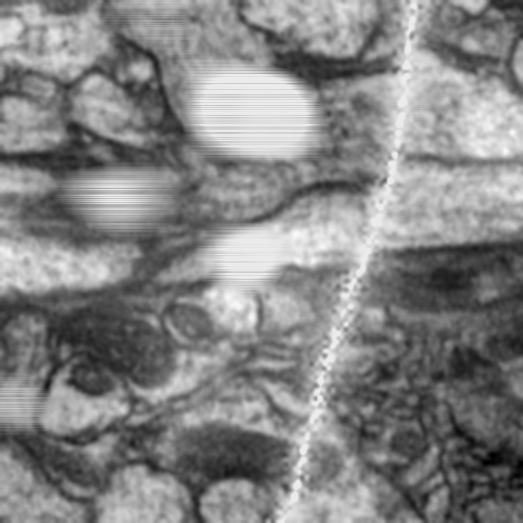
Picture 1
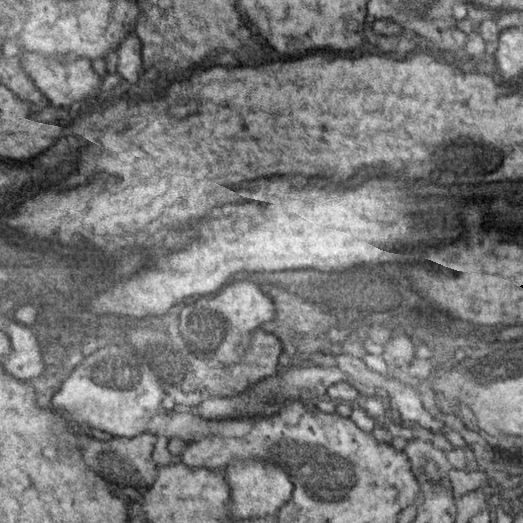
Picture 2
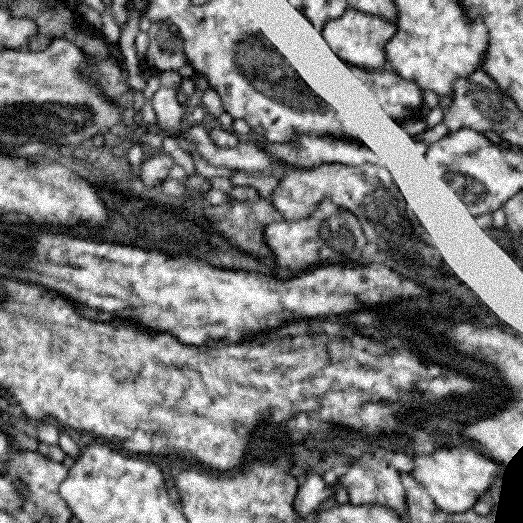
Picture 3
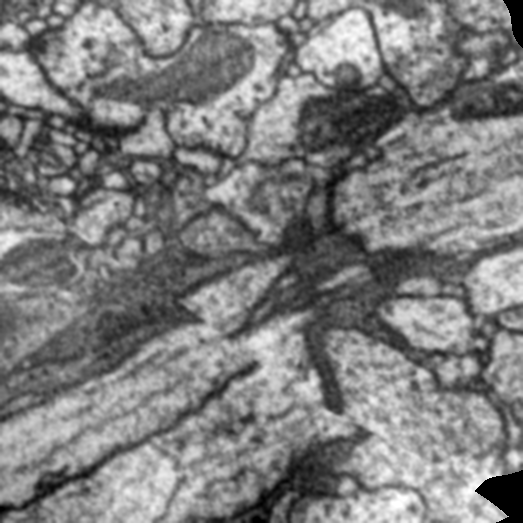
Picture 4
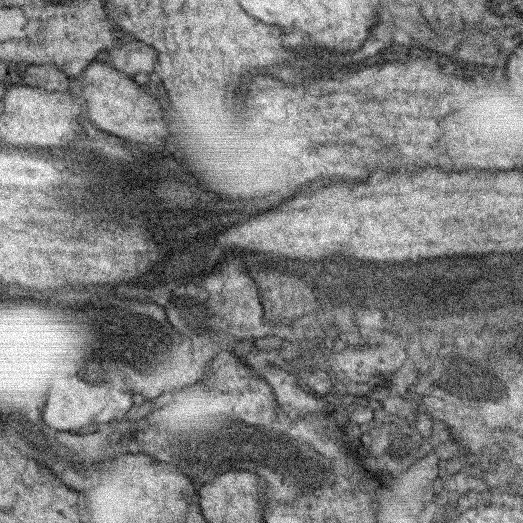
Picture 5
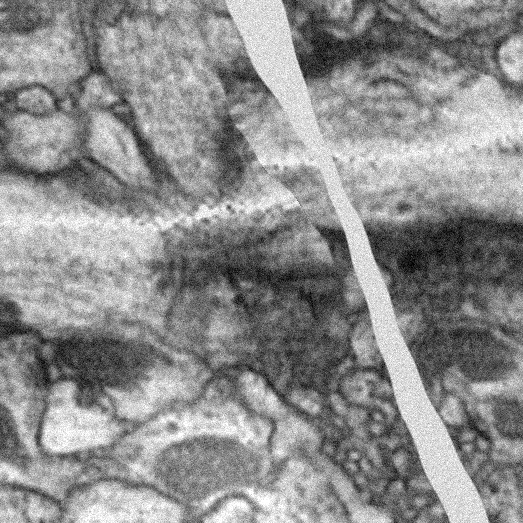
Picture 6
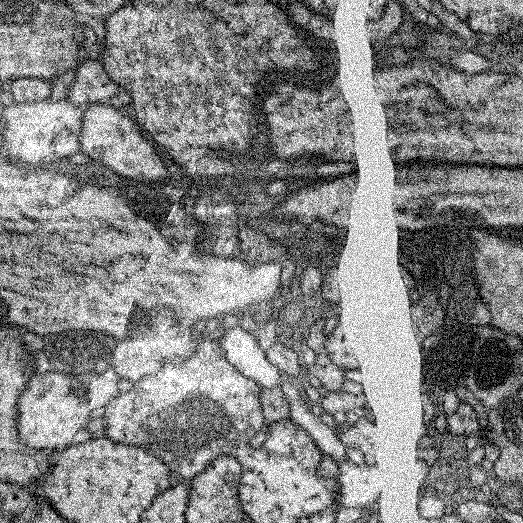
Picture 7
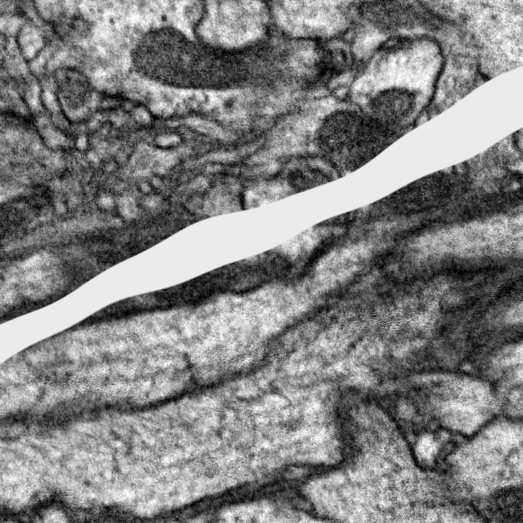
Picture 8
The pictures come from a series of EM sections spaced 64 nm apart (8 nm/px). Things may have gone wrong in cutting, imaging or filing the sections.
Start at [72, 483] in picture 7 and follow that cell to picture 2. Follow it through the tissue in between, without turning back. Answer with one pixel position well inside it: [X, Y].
[191, 507]

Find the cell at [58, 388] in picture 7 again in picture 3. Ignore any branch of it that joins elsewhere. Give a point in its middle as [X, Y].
[471, 174]

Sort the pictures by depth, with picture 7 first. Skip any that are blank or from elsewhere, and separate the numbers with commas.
7, 6, 4, 5, 1, 8, 3, 2

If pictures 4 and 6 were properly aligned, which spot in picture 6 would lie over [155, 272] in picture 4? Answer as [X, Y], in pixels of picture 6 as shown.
[345, 267]

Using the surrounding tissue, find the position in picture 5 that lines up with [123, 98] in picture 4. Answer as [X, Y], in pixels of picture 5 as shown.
[300, 454]

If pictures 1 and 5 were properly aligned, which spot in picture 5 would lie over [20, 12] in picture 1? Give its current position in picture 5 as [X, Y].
[22, 4]

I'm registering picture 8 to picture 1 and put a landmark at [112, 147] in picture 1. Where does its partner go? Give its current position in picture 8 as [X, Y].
[439, 365]

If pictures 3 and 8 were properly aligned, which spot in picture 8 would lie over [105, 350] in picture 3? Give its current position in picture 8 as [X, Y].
[178, 424]

